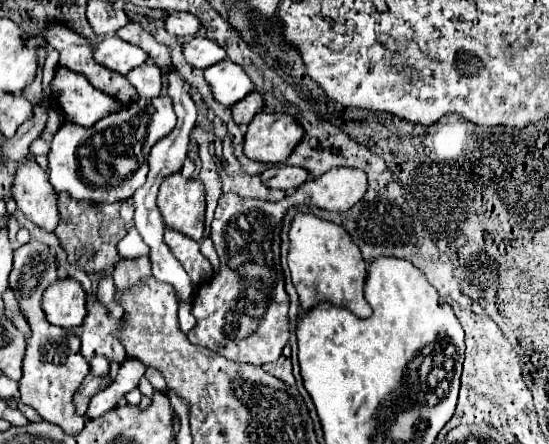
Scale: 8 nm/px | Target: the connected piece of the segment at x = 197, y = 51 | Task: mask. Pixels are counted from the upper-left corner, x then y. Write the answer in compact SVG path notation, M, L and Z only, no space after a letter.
M194 37L184 43L184 57L196 69L208 69L210 65L226 59L226 51L204 37Z

